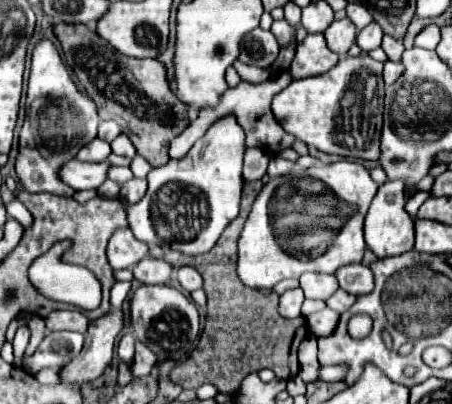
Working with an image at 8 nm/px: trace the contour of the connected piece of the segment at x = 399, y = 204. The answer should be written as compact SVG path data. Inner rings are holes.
M387 181L379 186L365 216L365 242L377 258L399 256L403 252L409 252L415 244L415 218L405 210L405 202L407 198L403 194L403 181Z

